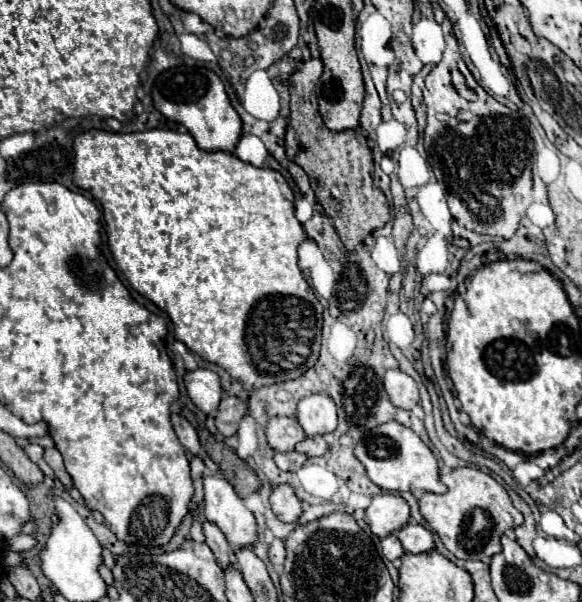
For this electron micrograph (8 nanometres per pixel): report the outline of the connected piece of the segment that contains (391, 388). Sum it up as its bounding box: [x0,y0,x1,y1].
[383,370,419,410]

